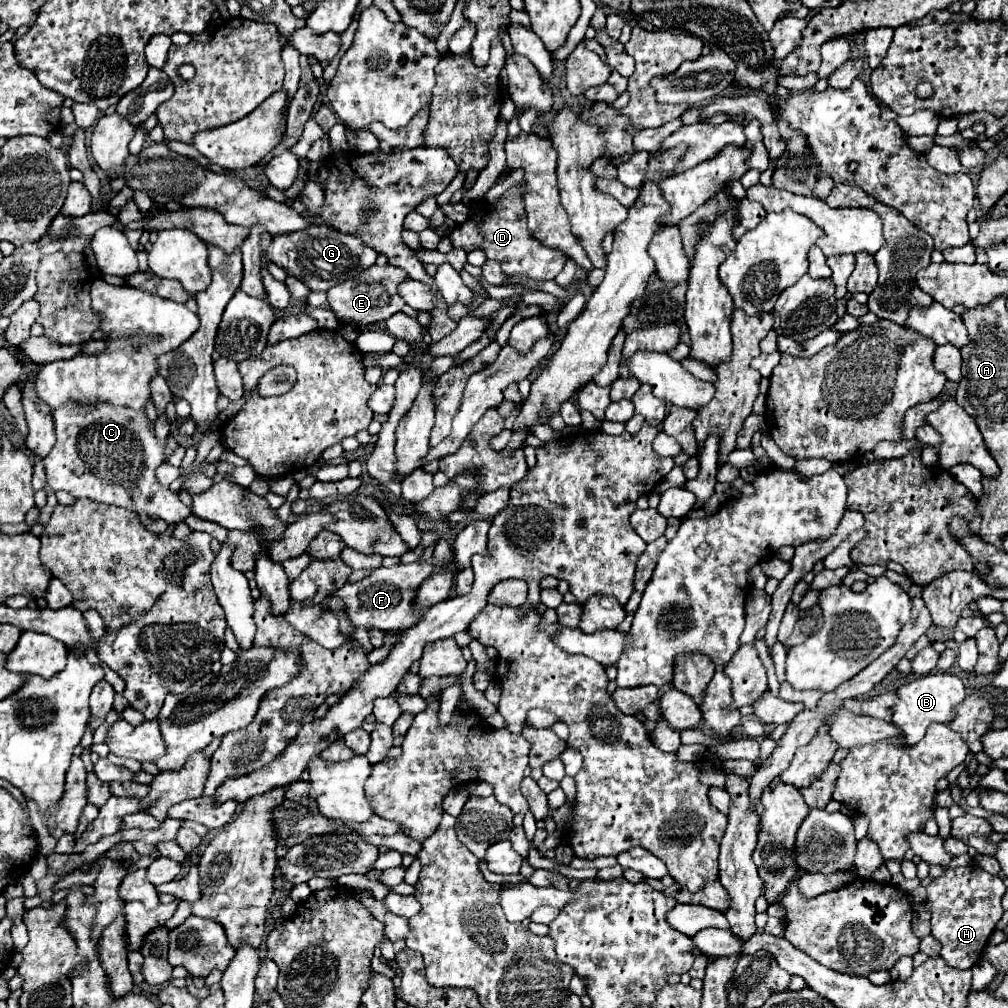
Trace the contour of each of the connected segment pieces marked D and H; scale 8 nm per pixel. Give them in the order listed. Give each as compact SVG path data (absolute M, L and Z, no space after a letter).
M519 185L509 187L509 191L505 191L501 199L495 205L491 205L483 223L475 223L473 219L467 219L465 223L455 225L447 233L447 237L451 239L451 245L455 249L463 249L467 253L475 249L485 251L487 259L501 263L505 275L529 275L531 279L555 279L567 261L565 253L547 247L545 243L541 243L541 239L531 235L531 231L527 229L527 215L525 215Z
M977 863L945 869L941 877L931 881L925 899L931 907L931 935L941 943L941 957L949 967L971 969L981 959L981 951L1003 915L1003 895L1005 883L1001 877L983 871Z

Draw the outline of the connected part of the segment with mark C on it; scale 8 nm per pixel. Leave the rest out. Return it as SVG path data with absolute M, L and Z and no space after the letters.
M67 403L53 413L57 443L45 457L47 483L53 491L67 491L75 497L87 497L99 503L125 507L143 515L157 515L169 525L175 525L191 515L179 501L179 495L163 487L155 479L155 469L165 459L165 443L157 441L145 413L101 405Z

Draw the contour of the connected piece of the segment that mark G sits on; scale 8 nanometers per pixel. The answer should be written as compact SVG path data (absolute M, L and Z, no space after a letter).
M313 225L303 231L273 237L267 257L277 267L285 269L287 275L293 275L303 281L311 291L327 291L329 287L345 281L351 271L375 265L377 253L371 247L363 247L359 237L339 233L325 225Z

